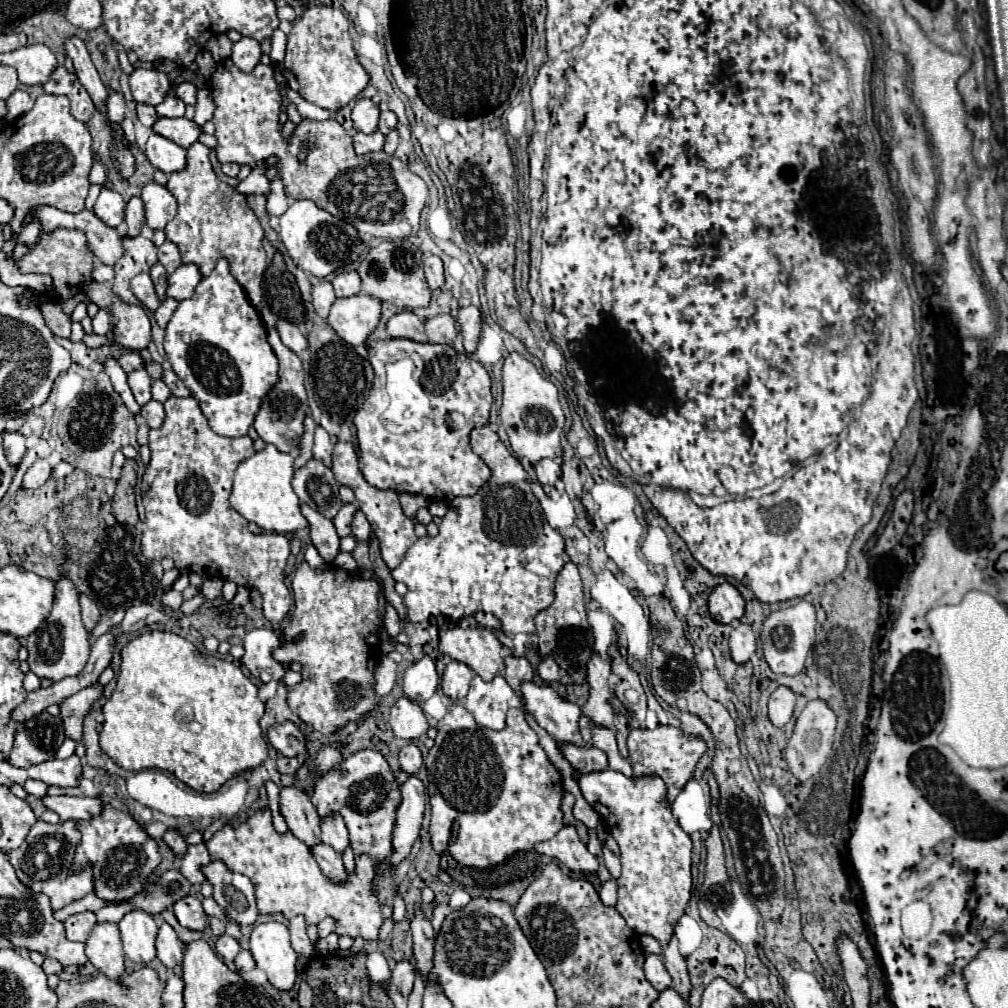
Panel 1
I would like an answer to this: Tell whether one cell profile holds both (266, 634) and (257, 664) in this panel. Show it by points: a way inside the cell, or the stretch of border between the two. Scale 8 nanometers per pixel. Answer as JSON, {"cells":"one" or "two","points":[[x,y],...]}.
{"cells":"one","points":[[264,649]]}

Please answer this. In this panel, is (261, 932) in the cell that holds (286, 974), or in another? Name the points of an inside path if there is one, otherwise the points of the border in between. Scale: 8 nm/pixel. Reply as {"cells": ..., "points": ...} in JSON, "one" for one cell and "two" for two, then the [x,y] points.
{"cells":"one","points":[[267,938]]}

